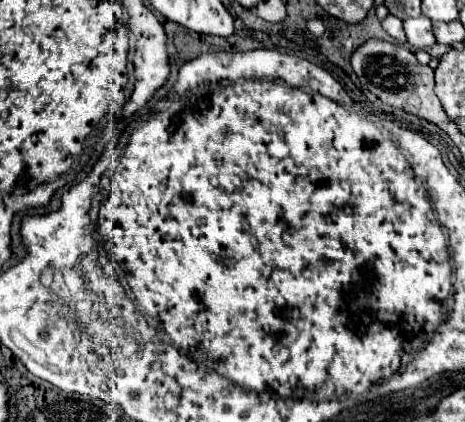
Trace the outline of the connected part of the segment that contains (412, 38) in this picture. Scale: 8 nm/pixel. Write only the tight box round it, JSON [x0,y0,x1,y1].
[404,16,436,48]

